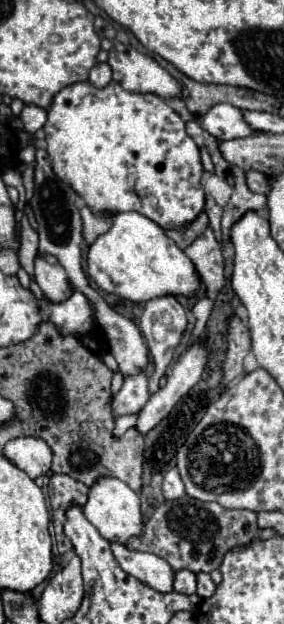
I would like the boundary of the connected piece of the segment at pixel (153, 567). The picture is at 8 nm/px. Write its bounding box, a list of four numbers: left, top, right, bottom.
[112,544,174,592]

